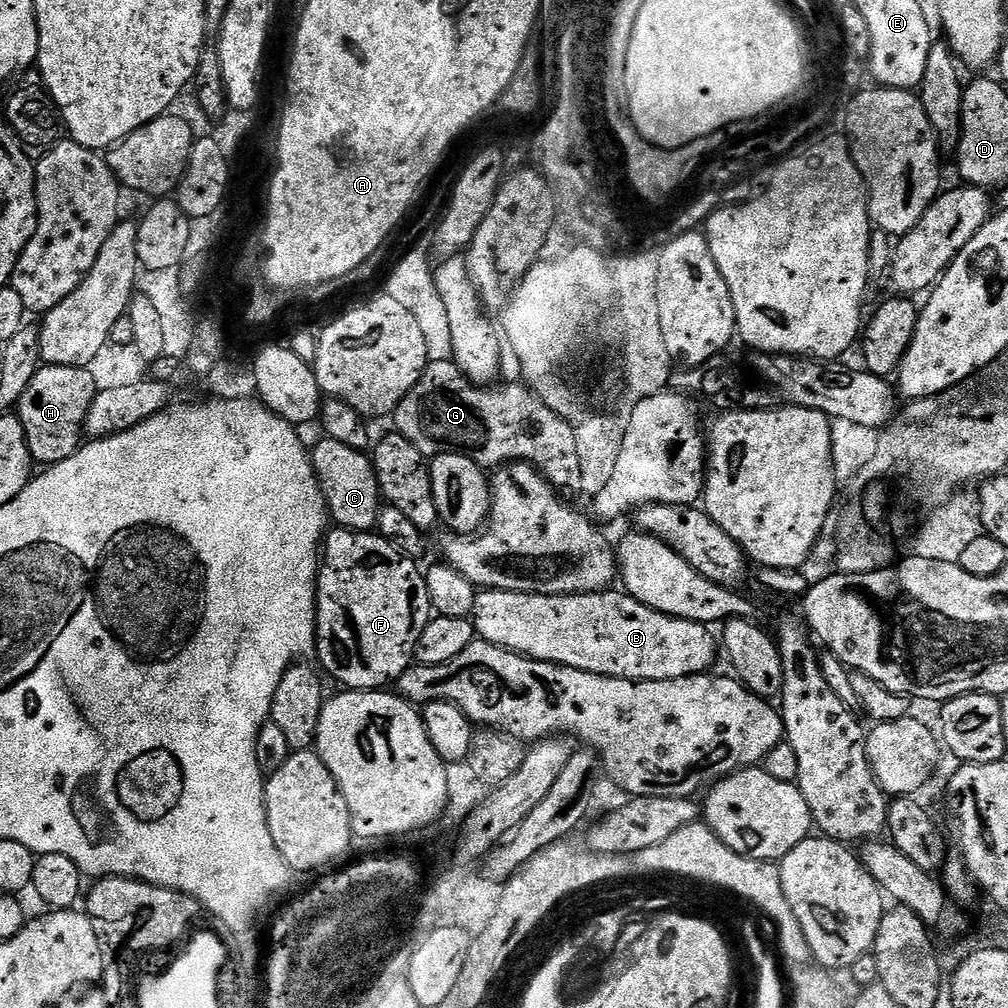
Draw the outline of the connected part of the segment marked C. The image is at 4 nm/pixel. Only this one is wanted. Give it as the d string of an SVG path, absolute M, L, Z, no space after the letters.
M321 438L316 445L311 445L312 468L316 472L316 480L324 495L324 501L328 503L328 515L331 523L337 528L348 528L352 532L371 532L376 528L382 507L380 483L376 477L376 467L371 459L363 451L352 449L342 442L329 438Z

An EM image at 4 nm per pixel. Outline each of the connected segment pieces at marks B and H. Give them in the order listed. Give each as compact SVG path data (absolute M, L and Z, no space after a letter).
M484 590L476 597L471 619L481 640L489 640L499 648L508 648L534 660L586 670L590 674L623 680L677 680L683 676L698 676L711 669L708 667L716 660L718 640L708 633L711 631L705 625L656 612L623 590L612 591L575 592L573 596L535 596L533 592Z
M41 366L34 374L26 394L22 394L18 415L28 439L33 461L40 466L51 466L70 458L82 446L86 414L94 402L97 390L87 368L76 366Z

